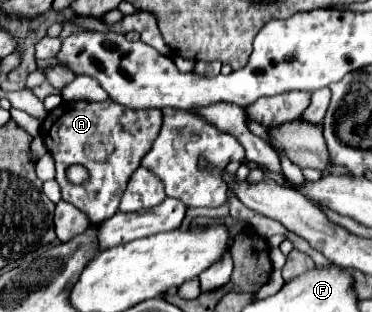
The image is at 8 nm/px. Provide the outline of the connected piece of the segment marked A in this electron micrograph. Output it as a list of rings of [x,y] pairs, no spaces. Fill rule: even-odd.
[[[113,100],[103,102],[63,102],[59,108],[51,110],[47,122],[43,122],[43,132],[51,140],[43,140],[49,154],[57,164],[57,182],[65,202],[71,202],[83,210],[91,224],[111,218],[117,208],[121,194],[129,182],[129,176],[139,168],[141,158],[153,146],[163,122],[161,110],[129,110],[117,106]],[[69,164],[83,164],[91,178],[83,186],[73,186],[65,178],[65,168]]]

